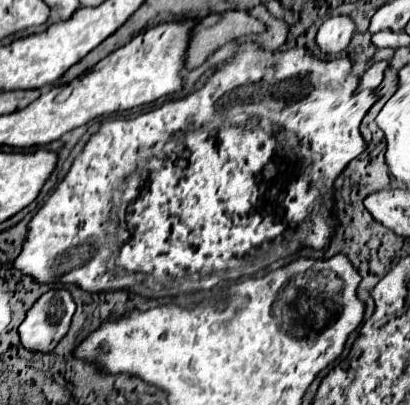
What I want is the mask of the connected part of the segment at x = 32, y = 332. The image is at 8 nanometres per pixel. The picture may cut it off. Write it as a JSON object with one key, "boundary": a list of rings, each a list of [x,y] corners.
{"boundary":[[[50,289],[30,307],[26,319],[18,327],[20,341],[32,351],[52,351],[66,335],[76,303],[68,289]]]}

